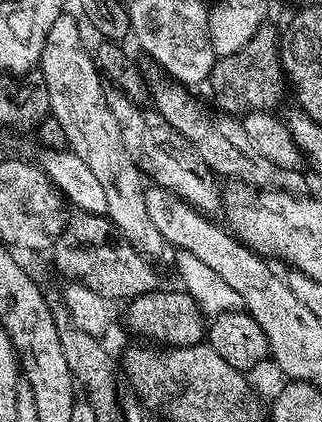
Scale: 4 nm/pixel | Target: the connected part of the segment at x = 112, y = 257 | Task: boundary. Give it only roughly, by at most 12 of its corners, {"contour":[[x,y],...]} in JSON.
{"contour":[[81,211],[52,246],[63,278],[114,303],[159,288],[155,262]]}

